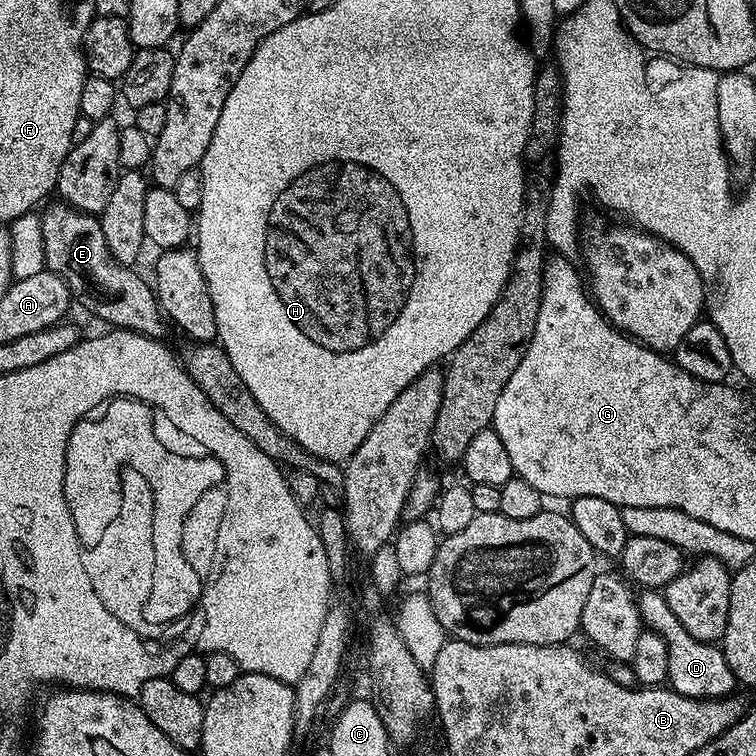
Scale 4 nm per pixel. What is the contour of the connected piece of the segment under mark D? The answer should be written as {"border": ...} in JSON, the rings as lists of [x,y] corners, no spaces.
{"border":[[[644,590],[636,596],[636,604],[640,607],[640,617],[647,631],[658,634],[662,642],[666,642],[668,667],[667,687],[673,692],[695,700],[717,700],[723,696],[733,695],[737,691],[738,681],[724,657],[723,647],[707,644],[698,638],[693,638],[678,622],[674,610],[666,602],[663,591]]]}

